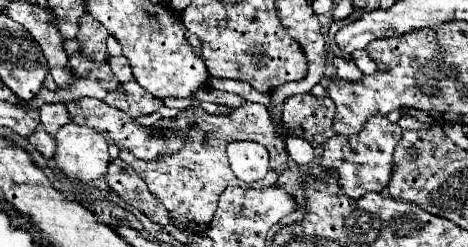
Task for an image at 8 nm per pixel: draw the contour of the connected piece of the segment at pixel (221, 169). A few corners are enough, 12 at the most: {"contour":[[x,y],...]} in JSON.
{"contour":[[265,105],[197,115],[179,153],[139,161],[121,151],[167,211],[211,223],[233,141],[269,138],[271,187],[287,169],[285,137]]}

